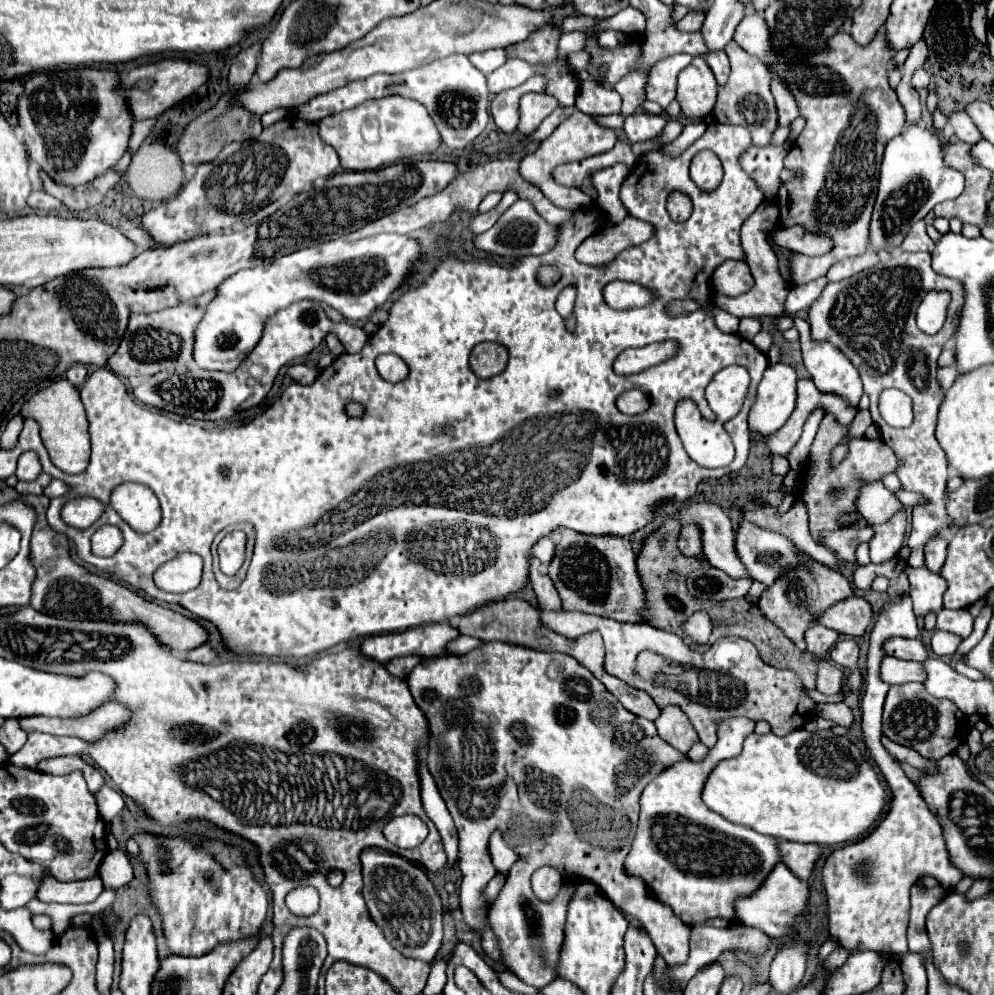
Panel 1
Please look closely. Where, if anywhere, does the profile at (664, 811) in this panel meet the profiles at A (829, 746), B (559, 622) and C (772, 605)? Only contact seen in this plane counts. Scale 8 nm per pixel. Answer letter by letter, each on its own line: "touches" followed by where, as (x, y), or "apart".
A: touches (722, 815)
B: touches (728, 719)
C: apart

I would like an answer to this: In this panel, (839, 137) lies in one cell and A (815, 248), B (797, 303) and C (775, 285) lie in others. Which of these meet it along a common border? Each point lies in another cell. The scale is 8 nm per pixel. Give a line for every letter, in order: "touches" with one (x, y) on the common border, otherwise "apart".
A: touches (811, 231)
B: touches (808, 281)
C: touches (778, 210)

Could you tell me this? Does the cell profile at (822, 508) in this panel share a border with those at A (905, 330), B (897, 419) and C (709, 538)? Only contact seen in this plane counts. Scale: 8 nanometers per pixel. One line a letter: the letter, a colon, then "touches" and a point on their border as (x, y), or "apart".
A: touches (894, 452)
B: apart
C: apart

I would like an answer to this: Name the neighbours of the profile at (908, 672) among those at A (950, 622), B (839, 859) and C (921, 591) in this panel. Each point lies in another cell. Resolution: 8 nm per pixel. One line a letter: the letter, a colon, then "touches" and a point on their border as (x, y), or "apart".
A: apart
B: touches (880, 672)
C: apart

